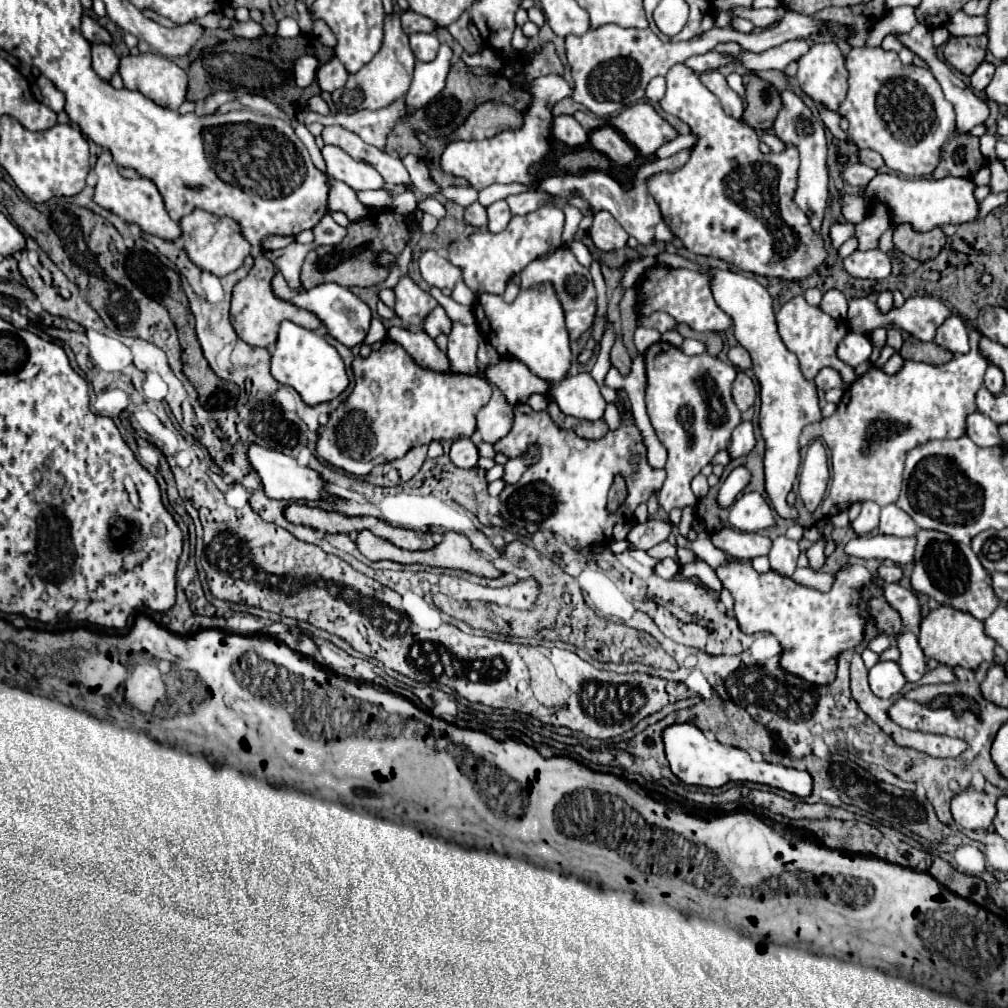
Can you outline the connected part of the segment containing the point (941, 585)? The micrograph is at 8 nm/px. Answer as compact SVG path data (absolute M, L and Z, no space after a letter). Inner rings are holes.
M935 530L917 532L917 552L915 552L915 564L911 574L911 586L915 592L935 598L939 604L969 612L979 620L991 616L991 612L999 606L999 600L991 588L991 576L979 564L979 558L971 552L971 548Z

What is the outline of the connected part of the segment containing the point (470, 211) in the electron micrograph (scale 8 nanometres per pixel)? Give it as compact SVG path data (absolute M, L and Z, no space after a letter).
M473 202L471 206L465 208L463 220L465 220L467 224L471 224L471 226L485 228L485 226L487 226L487 214L485 214L485 208L483 208L479 202Z

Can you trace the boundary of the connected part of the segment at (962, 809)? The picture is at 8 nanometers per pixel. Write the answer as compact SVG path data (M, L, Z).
M969 788L953 798L951 814L953 820L967 830L989 828L995 818L995 804L989 800L985 792Z

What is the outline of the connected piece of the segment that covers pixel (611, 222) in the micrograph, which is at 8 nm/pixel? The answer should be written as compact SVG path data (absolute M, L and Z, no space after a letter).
M597 212L593 216L593 226L589 230L589 236L599 250L619 250L627 244L627 232L623 226L609 214L609 212Z

